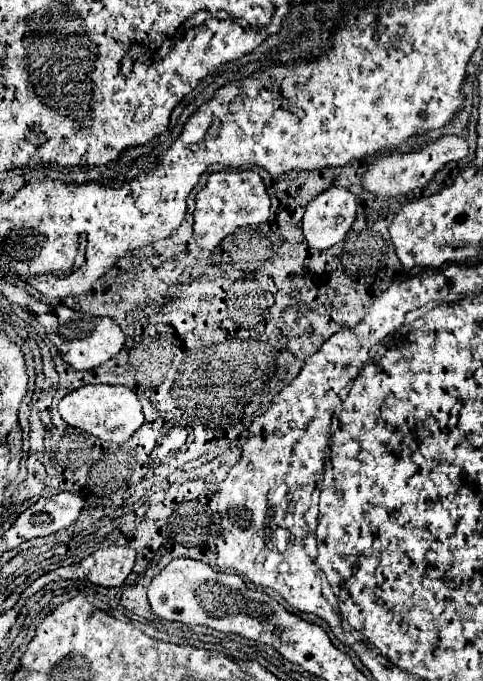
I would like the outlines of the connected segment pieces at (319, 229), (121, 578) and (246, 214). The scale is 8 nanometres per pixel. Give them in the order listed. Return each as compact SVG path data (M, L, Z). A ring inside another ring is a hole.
M331 186L307 204L303 232L311 248L327 250L351 230L357 214L357 198L345 188Z
M107 546L91 556L83 558L79 564L67 568L67 578L85 578L91 584L115 588L125 582L133 564L135 550L127 546Z
M252 170L214 172L207 180L207 186L197 194L195 204L195 224L193 238L203 250L217 250L225 236L233 234L241 226L261 224L269 218L269 196L265 192L265 184L259 175Z

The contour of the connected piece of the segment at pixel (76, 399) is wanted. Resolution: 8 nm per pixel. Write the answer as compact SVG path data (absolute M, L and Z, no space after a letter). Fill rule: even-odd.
M87 384L75 392L69 392L59 402L59 414L69 426L79 428L95 438L115 442L115 444L127 442L133 436L133 432L137 432L141 428L141 424L145 420L139 398L131 388L107 386L107 384Z

